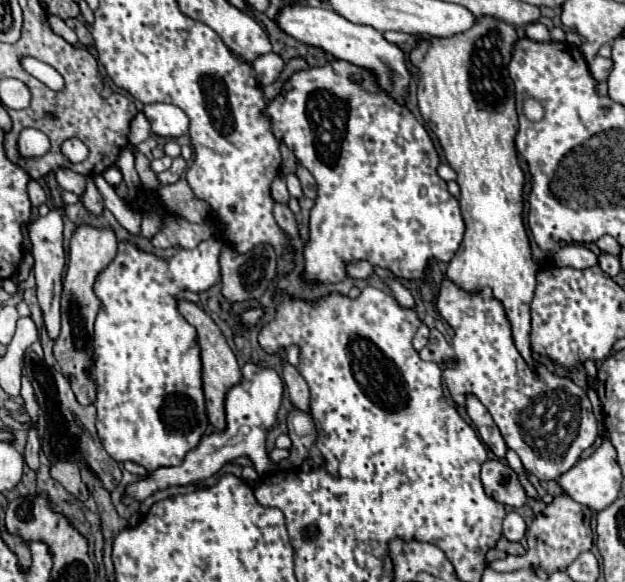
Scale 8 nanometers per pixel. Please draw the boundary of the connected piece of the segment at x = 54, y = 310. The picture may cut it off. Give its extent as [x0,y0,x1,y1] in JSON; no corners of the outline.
[28,210,64,340]

